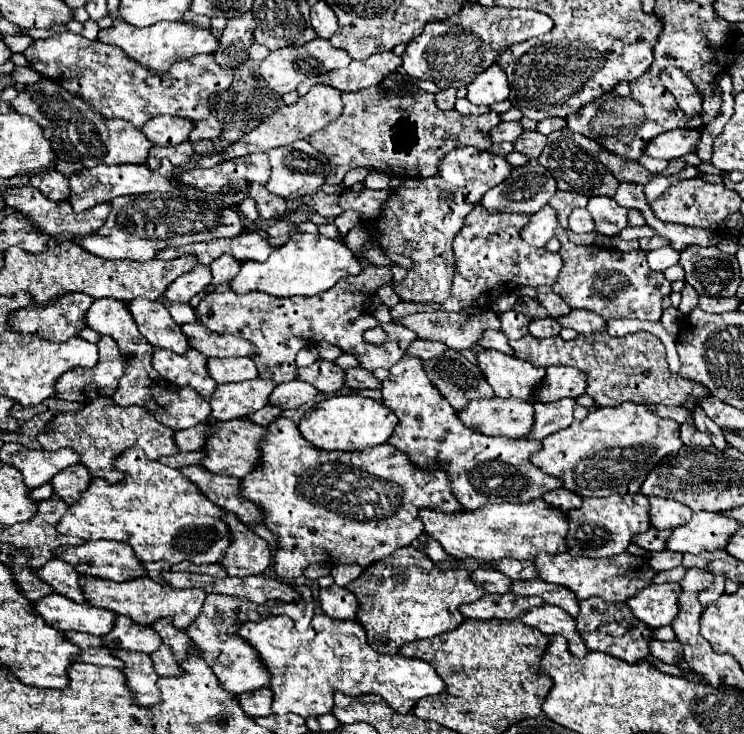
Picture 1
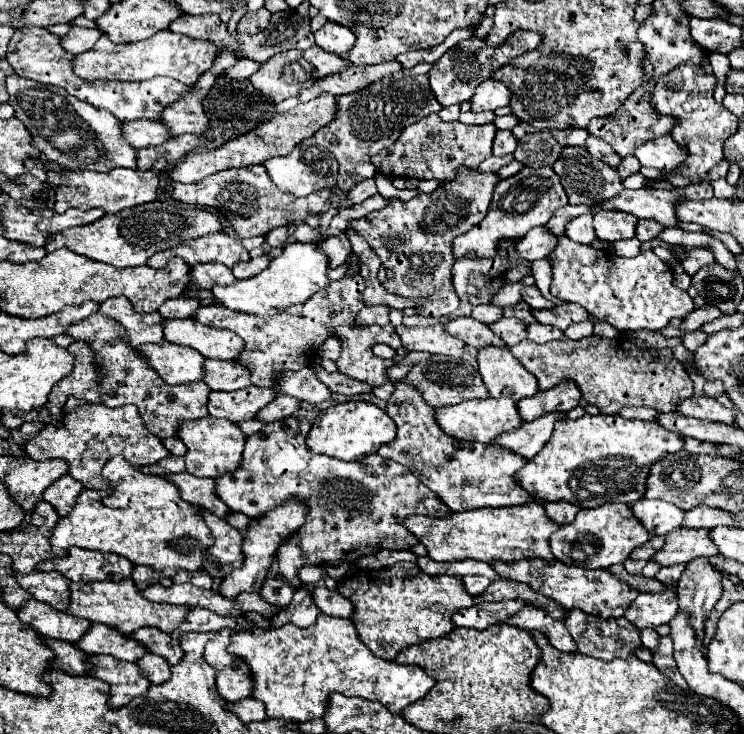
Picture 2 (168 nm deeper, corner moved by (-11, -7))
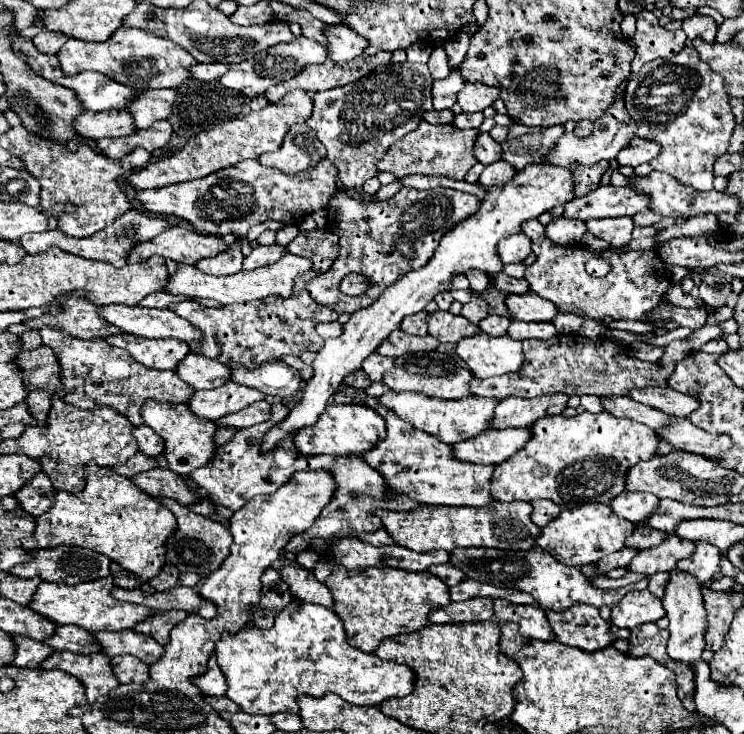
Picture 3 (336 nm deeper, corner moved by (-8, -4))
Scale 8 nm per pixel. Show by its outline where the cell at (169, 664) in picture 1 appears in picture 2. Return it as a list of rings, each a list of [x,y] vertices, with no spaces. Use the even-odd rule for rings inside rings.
[[[147,654],[143,656],[143,660],[137,662],[139,668],[143,670],[145,676],[149,676],[149,680],[153,684],[163,684],[165,680],[171,678],[171,666],[167,664],[167,660],[163,660],[163,656],[155,656],[155,654]]]

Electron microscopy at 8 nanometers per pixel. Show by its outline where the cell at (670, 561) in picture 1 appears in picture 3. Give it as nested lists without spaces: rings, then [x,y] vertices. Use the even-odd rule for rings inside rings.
[[[654,573],[648,579],[648,591],[654,593],[656,597],[664,597],[664,585],[668,581],[668,573]]]

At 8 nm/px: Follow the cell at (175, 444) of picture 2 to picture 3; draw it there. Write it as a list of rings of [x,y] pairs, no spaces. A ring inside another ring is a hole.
[[[148,425],[134,427],[134,439],[138,441],[140,451],[144,451],[146,455],[160,455],[164,451],[162,437],[158,437]]]

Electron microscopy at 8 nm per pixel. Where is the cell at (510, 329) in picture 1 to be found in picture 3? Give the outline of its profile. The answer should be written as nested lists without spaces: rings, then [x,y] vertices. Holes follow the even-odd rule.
[[[488,315],[480,321],[480,331],[488,333],[488,335],[504,335],[506,329],[510,325],[510,319],[508,317],[498,317],[498,315]]]

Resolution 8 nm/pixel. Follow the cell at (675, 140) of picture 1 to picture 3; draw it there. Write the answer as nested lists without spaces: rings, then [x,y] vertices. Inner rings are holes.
[[[634,137],[616,157],[616,161],[620,165],[628,165],[628,167],[636,167],[640,163],[648,163],[652,157],[656,157],[656,153],[660,153],[660,145],[648,141],[648,139],[640,139]]]

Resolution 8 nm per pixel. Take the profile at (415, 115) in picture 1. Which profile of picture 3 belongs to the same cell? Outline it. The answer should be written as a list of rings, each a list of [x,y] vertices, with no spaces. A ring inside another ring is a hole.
[[[422,121],[416,131],[408,133],[392,145],[392,149],[384,155],[384,161],[378,165],[378,173],[388,171],[396,177],[404,175],[440,175],[450,179],[464,179],[464,175],[476,165],[476,157],[472,153],[472,141],[476,141],[478,129],[454,129],[452,125],[430,125]]]

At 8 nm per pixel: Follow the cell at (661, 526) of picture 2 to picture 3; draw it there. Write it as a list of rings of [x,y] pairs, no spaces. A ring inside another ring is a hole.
[[[622,491],[618,497],[610,501],[612,513],[632,523],[644,521],[644,517],[654,513],[656,505],[658,497],[652,497],[652,493],[630,493],[630,491]]]

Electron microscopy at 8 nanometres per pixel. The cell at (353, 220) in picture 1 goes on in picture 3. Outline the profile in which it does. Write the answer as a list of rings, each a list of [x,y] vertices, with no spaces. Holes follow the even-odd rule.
[[[328,229],[300,231],[294,241],[286,247],[290,253],[306,257],[312,261],[312,271],[324,273],[332,267],[338,257],[338,237]]]

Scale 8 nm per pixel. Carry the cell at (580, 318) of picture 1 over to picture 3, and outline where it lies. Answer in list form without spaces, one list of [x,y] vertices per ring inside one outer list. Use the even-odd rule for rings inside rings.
[[[530,291],[522,295],[510,293],[506,297],[506,307],[510,311],[510,319],[520,319],[520,321],[552,321],[552,317],[558,313],[552,301]]]

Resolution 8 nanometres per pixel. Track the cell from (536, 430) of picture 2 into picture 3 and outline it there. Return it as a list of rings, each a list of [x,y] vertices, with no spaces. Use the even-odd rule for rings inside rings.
[[[488,429],[478,437],[460,441],[452,445],[452,453],[458,461],[478,463],[478,465],[496,465],[506,461],[524,441],[528,439],[528,429]]]

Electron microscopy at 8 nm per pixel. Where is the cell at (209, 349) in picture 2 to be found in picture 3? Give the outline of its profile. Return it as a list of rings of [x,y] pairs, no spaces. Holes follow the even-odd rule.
[[[100,305],[100,319],[122,329],[124,333],[166,339],[174,337],[180,341],[200,341],[200,331],[192,329],[188,321],[178,317],[168,309],[144,309],[144,307],[126,307],[126,305]]]

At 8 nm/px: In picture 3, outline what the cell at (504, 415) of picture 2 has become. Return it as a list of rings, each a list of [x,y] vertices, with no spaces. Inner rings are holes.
[[[388,391],[382,397],[378,397],[378,403],[384,405],[386,409],[394,411],[398,417],[408,421],[412,427],[416,427],[424,433],[430,433],[448,445],[466,441],[466,439],[482,433],[488,427],[488,419],[492,419],[492,409],[496,407],[494,401],[488,401],[484,397],[464,397],[464,399],[448,401],[448,399],[428,397],[428,395],[412,393],[412,391],[404,391],[404,393]]]

